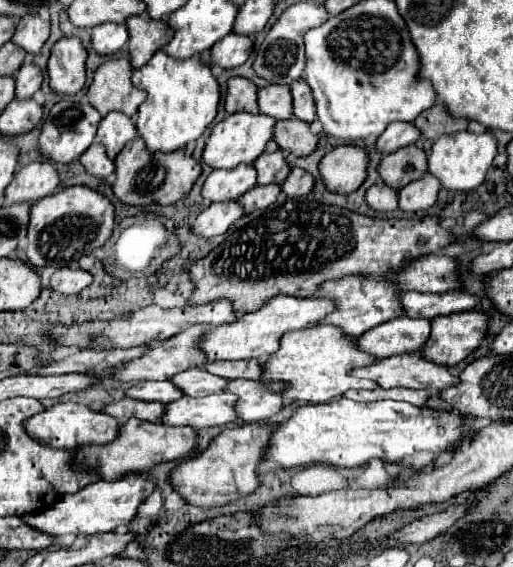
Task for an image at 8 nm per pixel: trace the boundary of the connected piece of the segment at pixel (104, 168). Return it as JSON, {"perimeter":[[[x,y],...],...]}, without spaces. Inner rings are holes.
{"perimeter":[[[93,142],[93,146],[89,146],[89,150],[79,158],[83,168],[87,170],[87,174],[95,176],[95,178],[101,178],[101,180],[107,180],[111,178],[115,166],[113,162],[107,158],[103,146],[99,146],[99,142]]]}

